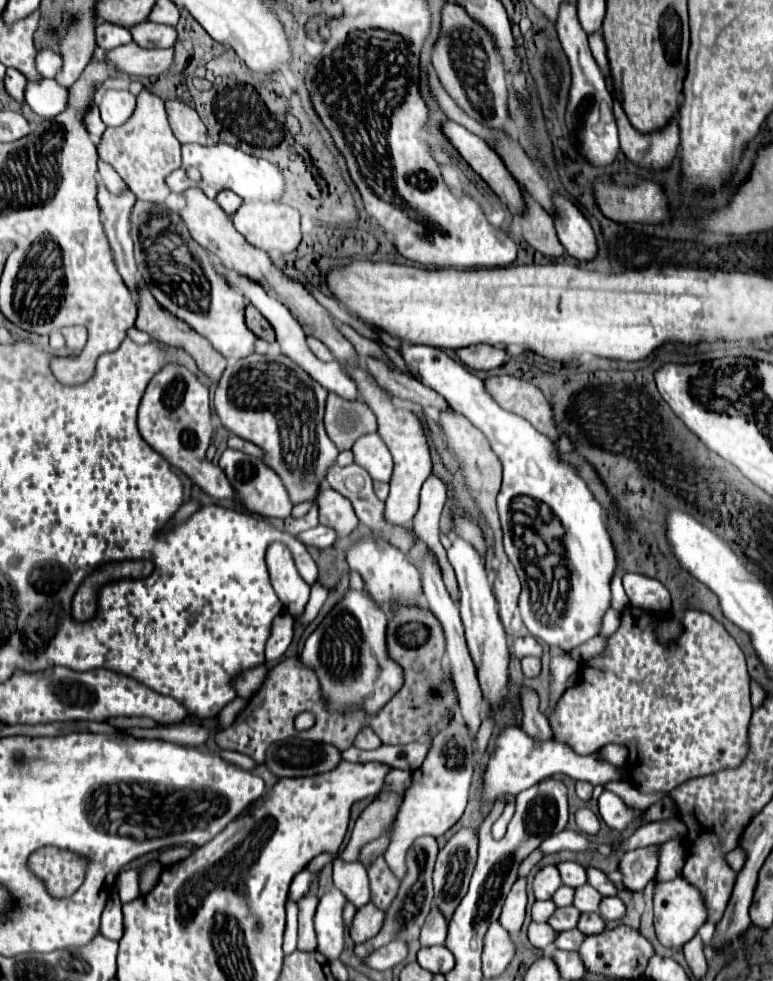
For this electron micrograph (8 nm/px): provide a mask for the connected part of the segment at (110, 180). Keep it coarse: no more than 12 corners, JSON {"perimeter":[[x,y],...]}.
{"perimeter":[[98,159],[98,179],[110,189],[120,191],[126,183],[112,165]]}

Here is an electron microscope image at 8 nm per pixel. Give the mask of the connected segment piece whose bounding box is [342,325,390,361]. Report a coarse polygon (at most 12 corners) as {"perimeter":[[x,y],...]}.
{"perimeter":[[342,325],[342,335],[354,345],[360,357],[390,361],[378,343]]}

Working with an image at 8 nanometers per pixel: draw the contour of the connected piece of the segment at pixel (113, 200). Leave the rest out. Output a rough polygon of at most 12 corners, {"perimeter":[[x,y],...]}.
{"perimeter":[[130,189],[96,199],[114,263],[134,295],[144,285],[136,273],[130,239]]}

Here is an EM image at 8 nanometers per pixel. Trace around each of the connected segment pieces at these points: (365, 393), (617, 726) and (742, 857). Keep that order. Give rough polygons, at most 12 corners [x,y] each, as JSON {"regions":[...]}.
{"regions":[[[346,365],[394,459],[386,519],[406,525],[432,473],[424,425]],[[624,609],[548,715],[578,755],[630,751],[670,793],[750,749],[742,649],[688,609]],[[742,847],[728,853],[728,865],[740,871],[746,861]]]}

